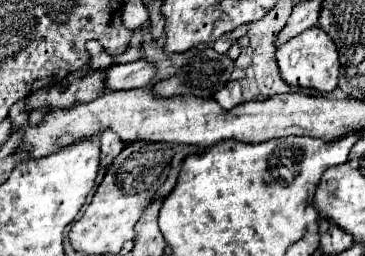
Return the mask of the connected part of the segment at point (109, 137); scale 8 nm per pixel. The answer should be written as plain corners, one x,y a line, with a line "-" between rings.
106,128
102,132
102,138
100,138
100,164
102,166
110,166
112,160
120,154
120,150
124,146
126,144
120,140
120,136
114,134
110,128

